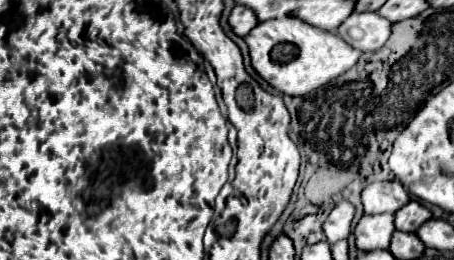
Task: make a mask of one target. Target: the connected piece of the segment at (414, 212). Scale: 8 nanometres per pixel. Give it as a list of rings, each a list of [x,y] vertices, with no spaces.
[[[411,200],[407,206],[395,212],[395,228],[401,232],[415,232],[417,226],[421,226],[421,222],[429,218],[431,218],[431,212],[417,200]]]

